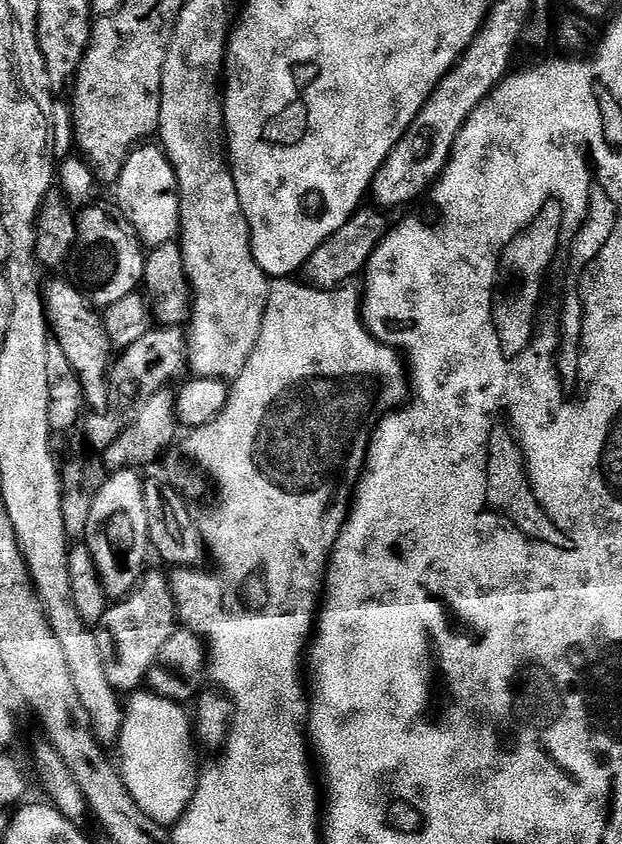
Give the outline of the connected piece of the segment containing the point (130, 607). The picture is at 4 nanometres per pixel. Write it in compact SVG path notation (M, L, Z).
M145 571L136 589L122 600L109 603L106 614L94 625L98 654L106 666L106 678L115 692L131 694L147 681L150 666L158 658L158 650L166 646L166 638L178 624L176 600L172 597L172 585L167 575Z

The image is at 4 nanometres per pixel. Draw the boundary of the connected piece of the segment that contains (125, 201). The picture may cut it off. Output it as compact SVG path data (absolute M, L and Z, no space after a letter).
M152 142L133 148L122 166L122 174L114 181L114 203L134 226L140 243L145 246L165 244L180 235L180 191L178 178L164 149Z

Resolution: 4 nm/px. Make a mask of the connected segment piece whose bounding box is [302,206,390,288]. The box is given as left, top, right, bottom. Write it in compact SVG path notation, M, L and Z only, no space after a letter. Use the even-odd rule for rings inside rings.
M368 207L356 211L342 230L334 230L334 234L330 234L330 238L326 238L326 242L322 242L322 246L318 246L310 258L306 258L302 269L303 283L312 288L338 288L352 282L356 275L357 279L367 269L368 260L390 227L390 220L384 217L387 215L379 207Z

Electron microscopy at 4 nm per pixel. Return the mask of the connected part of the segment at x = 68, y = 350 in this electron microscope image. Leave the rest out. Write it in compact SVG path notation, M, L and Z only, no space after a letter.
M56 280L52 285L43 289L44 311L48 314L48 326L51 335L62 346L62 354L66 354L66 362L76 371L76 377L79 378L80 384L84 387L84 399L87 407L92 410L104 410L108 404L108 384L104 379L108 376L108 367L114 364L114 349L108 331L104 329L104 322L101 313L90 303L89 297L85 295L79 287L75 288L72 284L63 284L62 281Z

